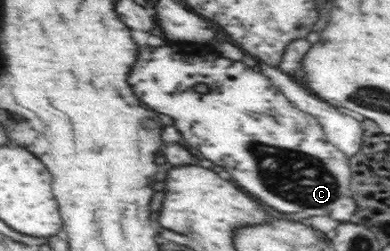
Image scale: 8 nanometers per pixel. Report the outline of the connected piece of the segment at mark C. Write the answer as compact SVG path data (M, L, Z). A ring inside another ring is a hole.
M143 47L129 75L133 93L153 111L173 117L185 143L197 147L205 159L229 171L241 189L273 209L303 213L301 217L329 216L339 222L354 222L357 205L350 191L349 158L327 141L317 119L295 109L269 77L241 61L211 57L203 65L203 73L191 71L193 65L185 63L183 55L173 53L171 47ZM199 83L211 89L213 99L201 99L193 89Z

